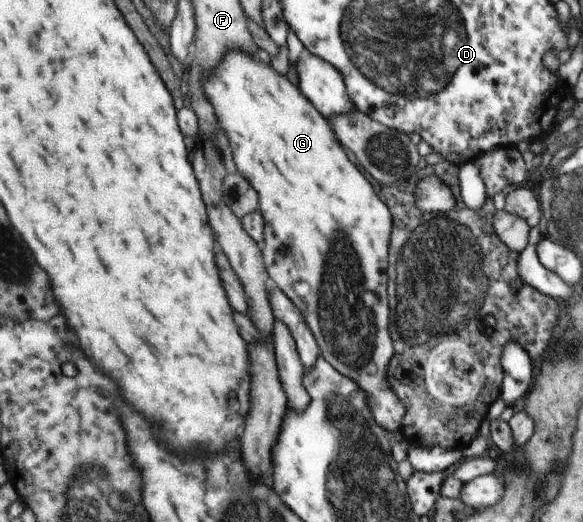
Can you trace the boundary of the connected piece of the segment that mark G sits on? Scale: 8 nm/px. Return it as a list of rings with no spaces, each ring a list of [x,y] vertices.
[[[241,49],[227,51],[227,57],[223,57],[223,61],[213,67],[213,73],[203,79],[203,95],[207,101],[211,101],[215,117],[219,117],[219,127],[231,145],[233,163],[239,169],[237,173],[243,173],[243,177],[247,177],[246,181],[251,181],[251,185],[259,189],[258,211],[267,217],[267,223],[263,223],[262,244],[259,246],[269,282],[297,307],[315,339],[319,355],[343,377],[351,379],[362,389],[376,425],[386,432],[399,431],[403,417],[406,416],[406,406],[393,393],[386,378],[386,368],[394,355],[393,342],[390,333],[387,333],[387,277],[383,275],[387,267],[387,243],[391,233],[391,217],[387,207],[377,199],[369,181],[347,159],[327,121],[301,95],[298,87],[273,71],[269,65],[255,61]]]

